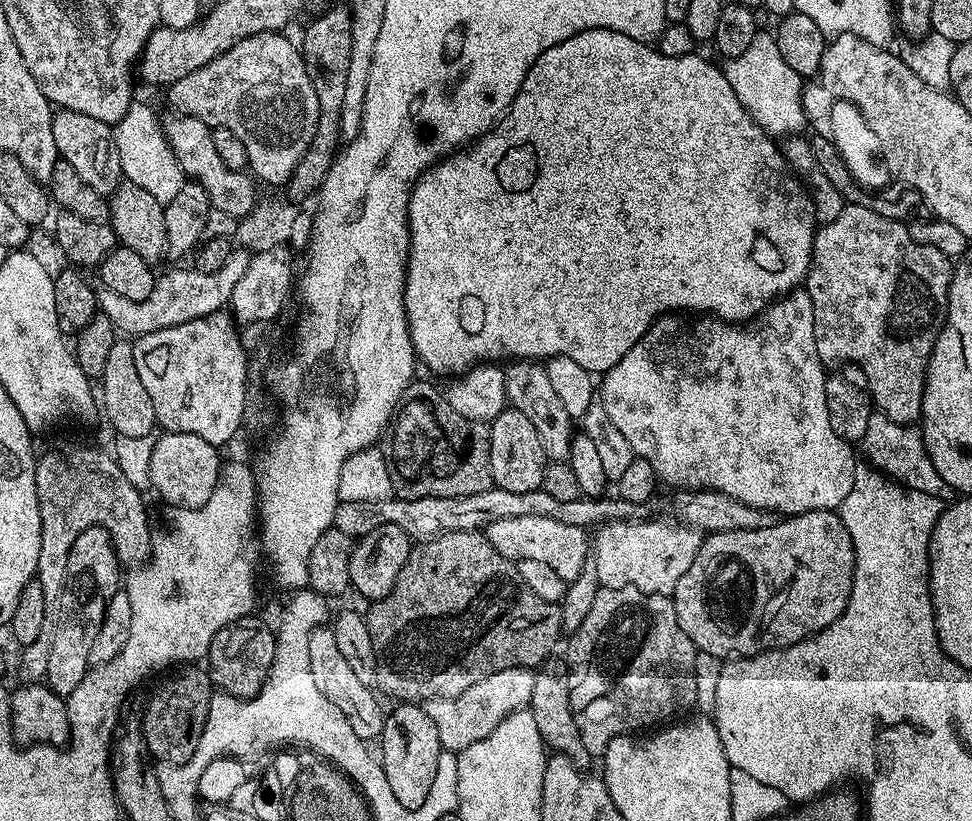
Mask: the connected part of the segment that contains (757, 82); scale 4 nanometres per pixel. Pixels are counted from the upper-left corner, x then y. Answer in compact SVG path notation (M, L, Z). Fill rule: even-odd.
M761 31L742 50L742 54L731 57L723 65L724 76L734 86L734 94L738 94L738 102L750 114L750 118L773 138L787 138L803 133L808 124L804 113L804 93L802 78L782 59L778 51L778 42L771 31Z

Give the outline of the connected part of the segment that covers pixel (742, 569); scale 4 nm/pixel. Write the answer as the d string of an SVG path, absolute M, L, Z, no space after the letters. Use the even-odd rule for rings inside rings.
M835 511L807 512L797 516L777 519L774 526L766 526L762 530L730 530L729 532L713 532L701 543L694 562L690 562L690 570L678 578L676 589L672 591L671 598L674 610L678 614L678 626L686 630L686 638L696 647L697 652L705 652L721 658L743 658L756 656L760 652L773 652L776 648L788 648L800 640L807 640L815 632L821 632L826 626L834 623L846 610L852 593L852 575L856 569L856 555L854 542Z

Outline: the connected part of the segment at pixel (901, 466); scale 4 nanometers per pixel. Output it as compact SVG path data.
M873 411L872 417L866 422L866 432L862 441L863 459L876 471L884 473L890 480L903 484L908 490L918 490L922 494L930 494L941 502L953 499L952 487L944 483L942 474L934 470L934 462L930 462L930 454L924 445L923 435L915 427L898 422L890 422L886 414Z

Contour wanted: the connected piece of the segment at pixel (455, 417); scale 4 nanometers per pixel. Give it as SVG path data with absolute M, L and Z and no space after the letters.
M419 380L400 395L390 421L386 455L393 493L402 500L482 494L482 490L493 487L489 425L462 417L448 405L440 388Z

